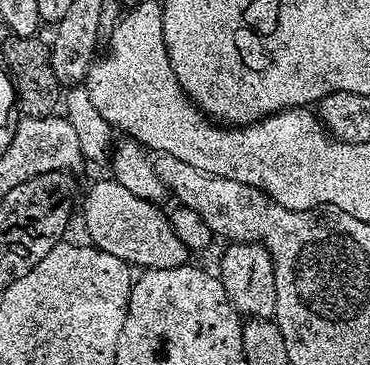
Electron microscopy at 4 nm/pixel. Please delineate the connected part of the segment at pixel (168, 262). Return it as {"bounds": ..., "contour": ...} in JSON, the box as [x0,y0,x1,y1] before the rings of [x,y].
{"bounds":[85,176,191,271],"contour":[[[106,176],[102,182],[95,183],[85,194],[85,230],[89,233],[88,241],[97,249],[128,262],[130,267],[141,270],[176,271],[176,266],[183,265],[188,258],[191,258],[191,251],[179,240],[179,236],[175,236],[169,223],[169,214],[160,209],[162,207],[158,203],[140,199],[115,182],[112,177]]]}

